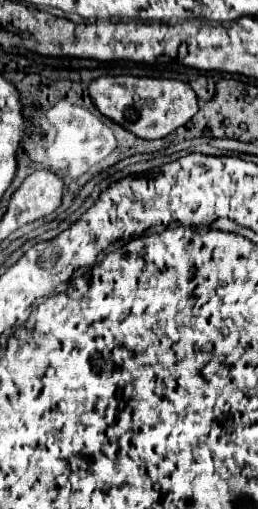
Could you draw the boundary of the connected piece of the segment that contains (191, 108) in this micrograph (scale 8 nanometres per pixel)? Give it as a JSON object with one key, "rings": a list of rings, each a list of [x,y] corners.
{"rings":[[[99,77],[89,85],[89,95],[97,109],[111,121],[123,125],[127,131],[141,139],[163,139],[177,127],[185,125],[199,109],[195,91],[177,79],[155,79],[155,77]]]}

